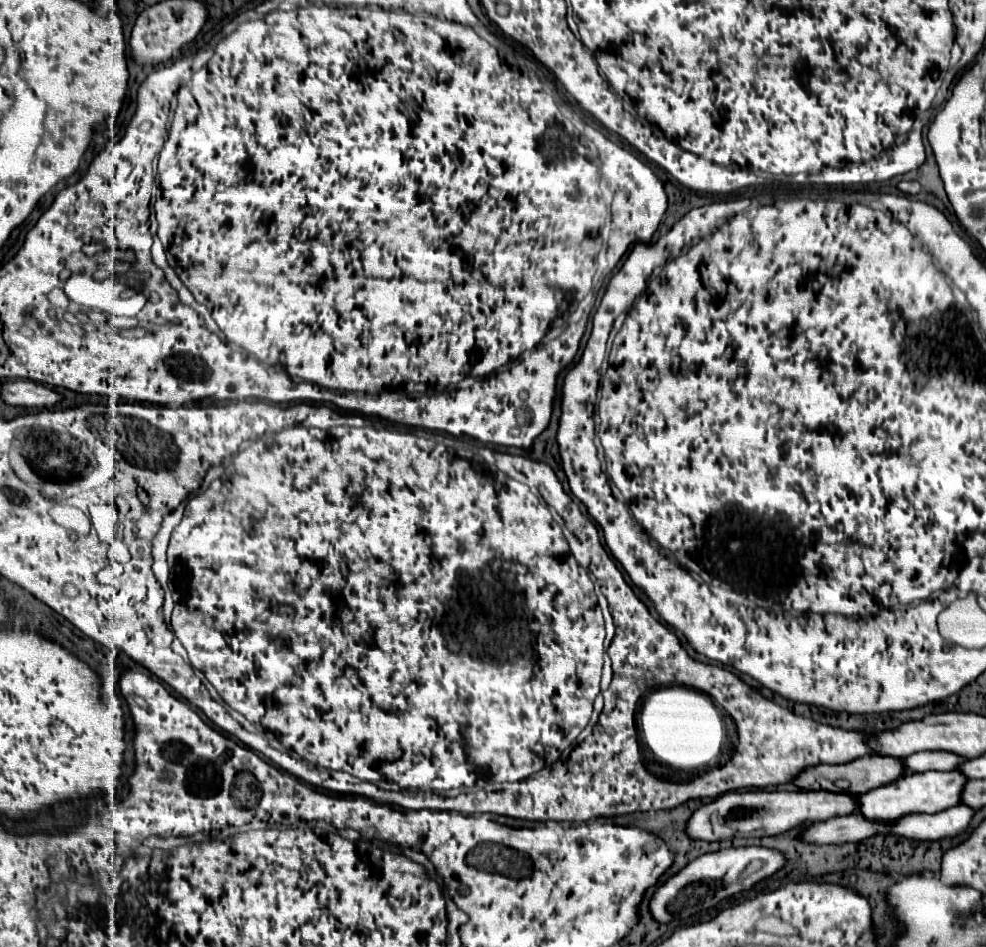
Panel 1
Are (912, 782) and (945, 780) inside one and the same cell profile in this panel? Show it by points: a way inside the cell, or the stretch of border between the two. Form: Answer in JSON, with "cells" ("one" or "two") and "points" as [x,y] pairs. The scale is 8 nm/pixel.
{"cells":"one","points":[[928,779]]}

